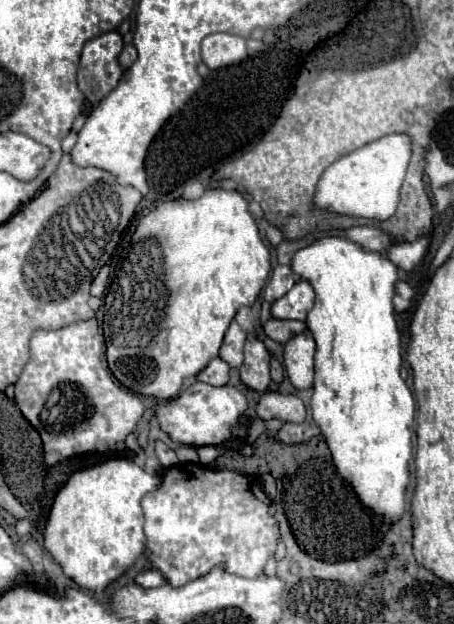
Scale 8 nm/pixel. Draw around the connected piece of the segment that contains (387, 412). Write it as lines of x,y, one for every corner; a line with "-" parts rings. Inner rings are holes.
329,235
299,249
291,259
291,269
297,279
311,283
315,289
315,305
307,313
307,327
317,343
315,393
311,399
313,419
325,435
339,475
351,483
367,507
383,515
387,523
393,523
405,511
405,487
409,483
415,419
415,399
399,375
403,357
393,309
395,285
405,277
405,273
385,253
365,251
359,243
343,235

